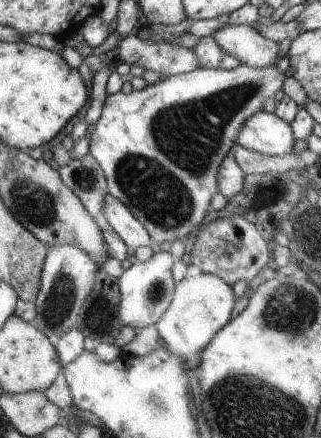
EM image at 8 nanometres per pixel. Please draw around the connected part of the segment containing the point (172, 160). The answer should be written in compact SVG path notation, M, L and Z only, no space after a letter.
M276 60L274 66L268 67L250 67L242 64L234 69L204 69L198 67L194 71L183 73L180 75L171 75L165 80L158 81L152 86L147 86L140 91L133 91L130 94L118 92L117 94L108 95L104 108L102 108L102 116L96 122L92 134L90 134L90 151L89 154L96 158L101 166L104 177L107 180L109 193L114 196L122 205L125 205L130 213L146 228L149 236L156 240L156 242L166 247L176 240L184 240L198 224L202 224L202 220L208 214L208 206L212 196L218 192L219 186L216 186L216 174L219 174L218 168L223 164L225 157L230 154L233 147L237 143L238 134L243 130L245 125L252 119L259 111L263 111L264 103L268 98L273 98L276 92L279 92L285 81L285 63L279 63Z

